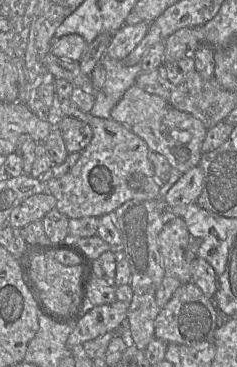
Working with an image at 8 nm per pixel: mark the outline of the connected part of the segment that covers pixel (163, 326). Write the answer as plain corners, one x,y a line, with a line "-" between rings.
193,282
181,284
155,320
155,337
167,344
175,343
203,349
213,342
217,329
217,307

